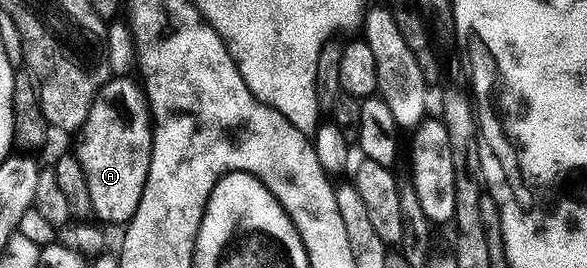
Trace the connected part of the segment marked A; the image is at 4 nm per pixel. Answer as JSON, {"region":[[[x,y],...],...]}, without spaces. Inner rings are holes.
{"region":[[[114,76],[104,83],[82,126],[82,143],[76,149],[76,157],[88,180],[93,217],[102,224],[129,222],[140,204],[150,167],[150,147],[154,145],[150,107],[145,89],[132,79],[130,76]]]}

